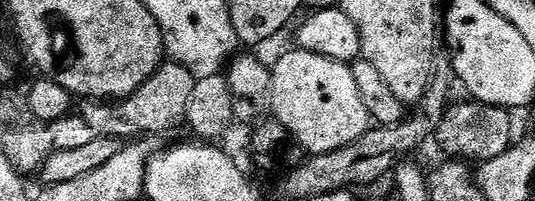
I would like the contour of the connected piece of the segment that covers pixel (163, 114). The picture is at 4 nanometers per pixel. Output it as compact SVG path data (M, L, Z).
M169 60L160 66L138 91L134 91L128 97L123 98L113 108L108 103L97 103L91 99L85 100L81 109L78 109L79 116L89 123L95 121L124 121L123 136L128 139L144 139L149 135L160 135L156 133L168 133L171 129L176 129L179 125L185 124L188 108L190 107L190 95L194 91L197 79L186 71L184 65L177 61Z

